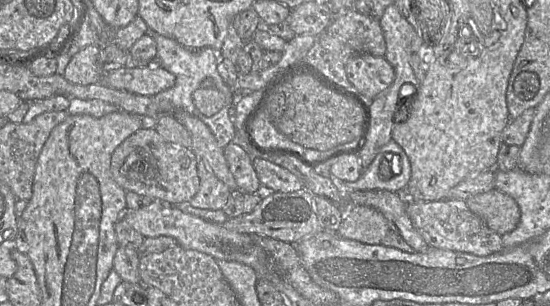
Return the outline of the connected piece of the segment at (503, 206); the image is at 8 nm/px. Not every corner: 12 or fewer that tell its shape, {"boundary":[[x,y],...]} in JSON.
{"boundary":[[496,188],[465,202],[500,236],[520,221],[516,201]]}

